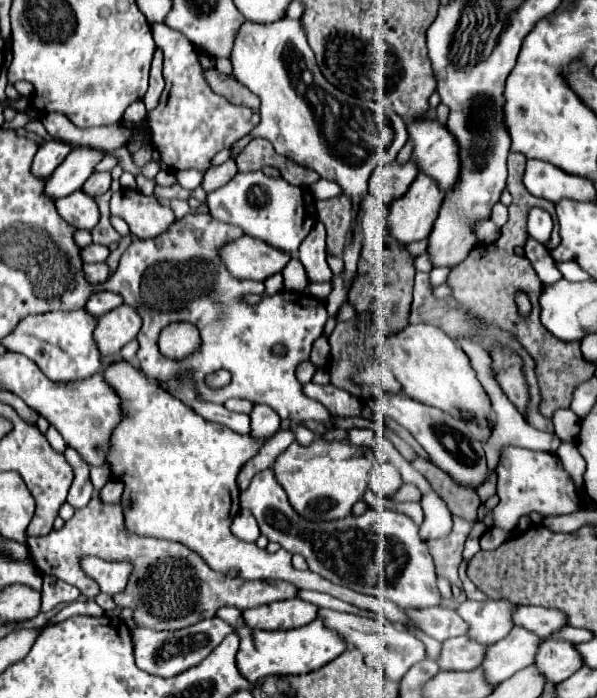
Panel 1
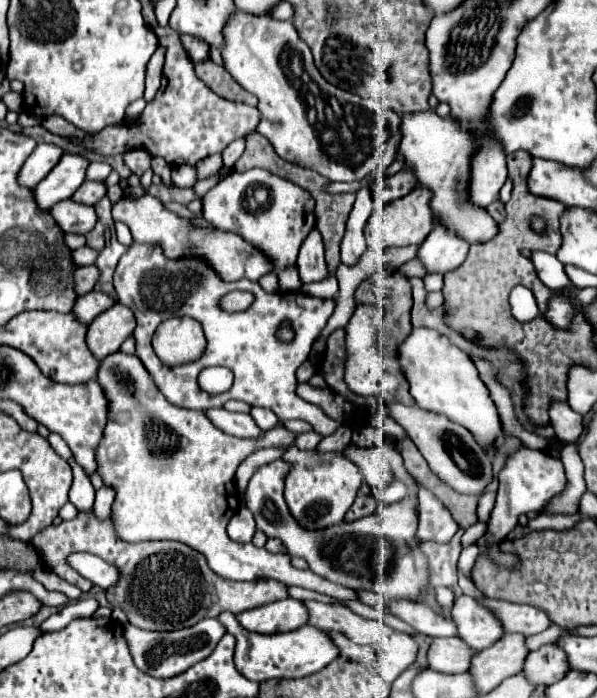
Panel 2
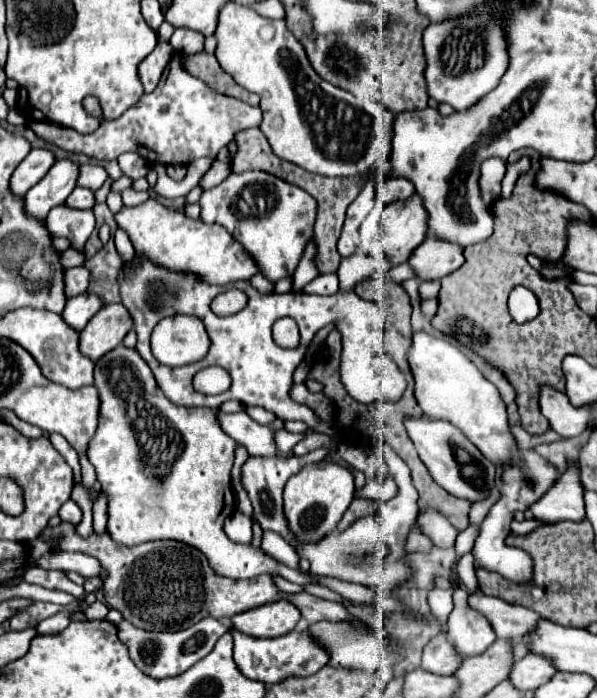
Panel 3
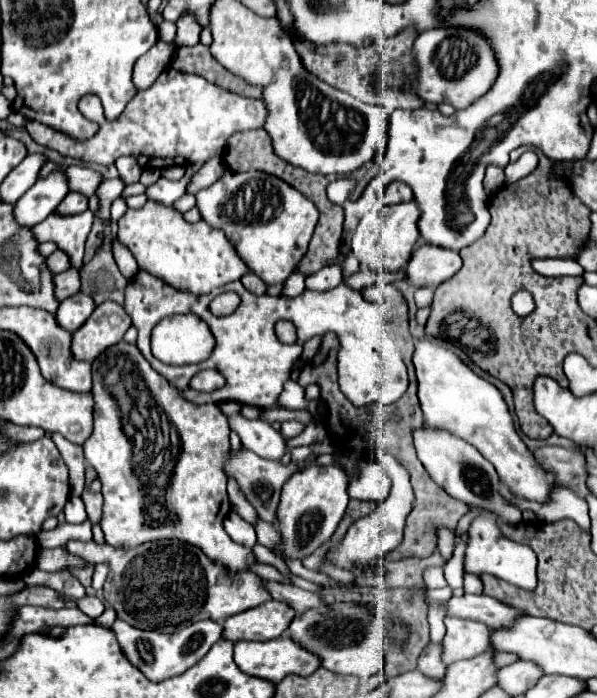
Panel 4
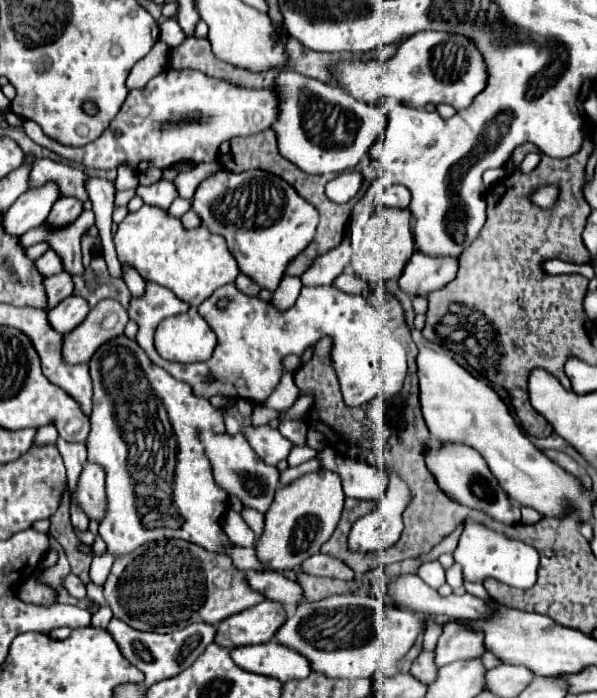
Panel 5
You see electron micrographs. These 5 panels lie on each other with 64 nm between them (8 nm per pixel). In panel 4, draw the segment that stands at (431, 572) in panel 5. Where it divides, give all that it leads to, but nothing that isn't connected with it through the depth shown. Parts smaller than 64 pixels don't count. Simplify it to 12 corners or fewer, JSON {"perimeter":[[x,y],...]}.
{"perimeter":[[428,566],[424,570],[426,588],[446,586],[442,568]]}

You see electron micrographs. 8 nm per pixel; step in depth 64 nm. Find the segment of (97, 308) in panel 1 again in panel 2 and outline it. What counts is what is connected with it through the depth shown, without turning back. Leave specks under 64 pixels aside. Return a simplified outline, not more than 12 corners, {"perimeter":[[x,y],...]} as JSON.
{"perimeter":[[88,292],[74,302],[76,320],[90,324],[114,300],[104,292]]}

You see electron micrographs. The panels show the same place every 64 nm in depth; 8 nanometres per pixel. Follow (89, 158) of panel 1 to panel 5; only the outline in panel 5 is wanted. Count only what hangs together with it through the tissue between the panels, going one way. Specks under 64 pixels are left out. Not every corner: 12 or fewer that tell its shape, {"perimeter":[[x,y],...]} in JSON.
{"perimeter":[[56,184],[24,192],[2,214],[4,232],[22,236],[46,220]]}

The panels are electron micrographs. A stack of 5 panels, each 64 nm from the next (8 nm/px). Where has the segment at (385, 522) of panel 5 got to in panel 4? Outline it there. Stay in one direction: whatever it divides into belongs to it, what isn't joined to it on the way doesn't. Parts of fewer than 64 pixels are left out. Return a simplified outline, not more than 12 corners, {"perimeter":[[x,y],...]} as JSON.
{"perimeter":[[380,450],[390,496],[326,554],[364,570],[402,542],[414,504],[408,472]]}

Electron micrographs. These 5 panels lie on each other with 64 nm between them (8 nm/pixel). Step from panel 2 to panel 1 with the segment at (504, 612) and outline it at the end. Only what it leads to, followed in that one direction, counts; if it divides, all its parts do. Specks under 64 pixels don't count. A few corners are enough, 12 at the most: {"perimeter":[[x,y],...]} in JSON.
{"perimeter":[[518,606],[514,626],[544,638],[566,624],[554,608]]}

